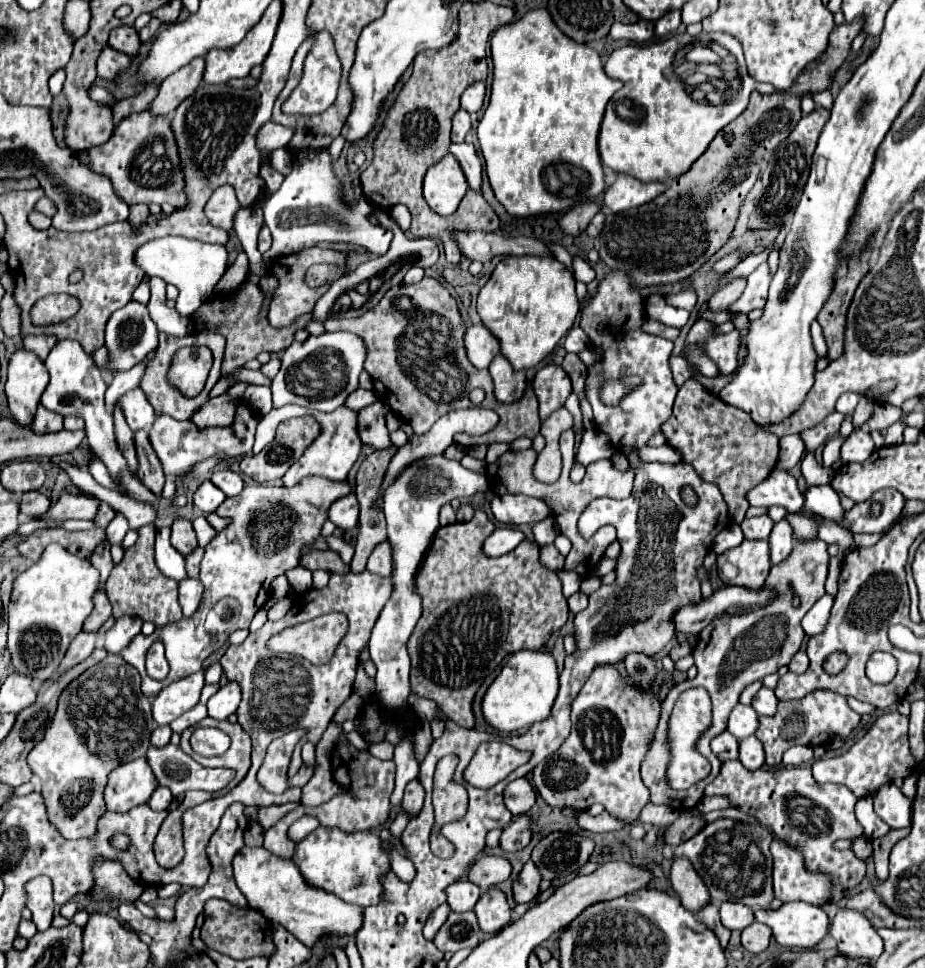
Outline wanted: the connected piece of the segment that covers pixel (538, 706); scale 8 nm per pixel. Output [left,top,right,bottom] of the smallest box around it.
[483,650,559,732]

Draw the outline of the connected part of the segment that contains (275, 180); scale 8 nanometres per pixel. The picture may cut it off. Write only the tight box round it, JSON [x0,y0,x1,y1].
[261,164,283,192]

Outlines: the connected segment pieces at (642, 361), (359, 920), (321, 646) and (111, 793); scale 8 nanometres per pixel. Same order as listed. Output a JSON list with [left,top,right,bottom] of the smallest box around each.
[[579,270,677,450],[231,848,363,946],[269,614,347,664],[105,758,157,812]]

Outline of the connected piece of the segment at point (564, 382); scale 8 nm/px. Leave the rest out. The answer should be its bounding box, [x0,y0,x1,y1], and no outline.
[533,364,571,422]

